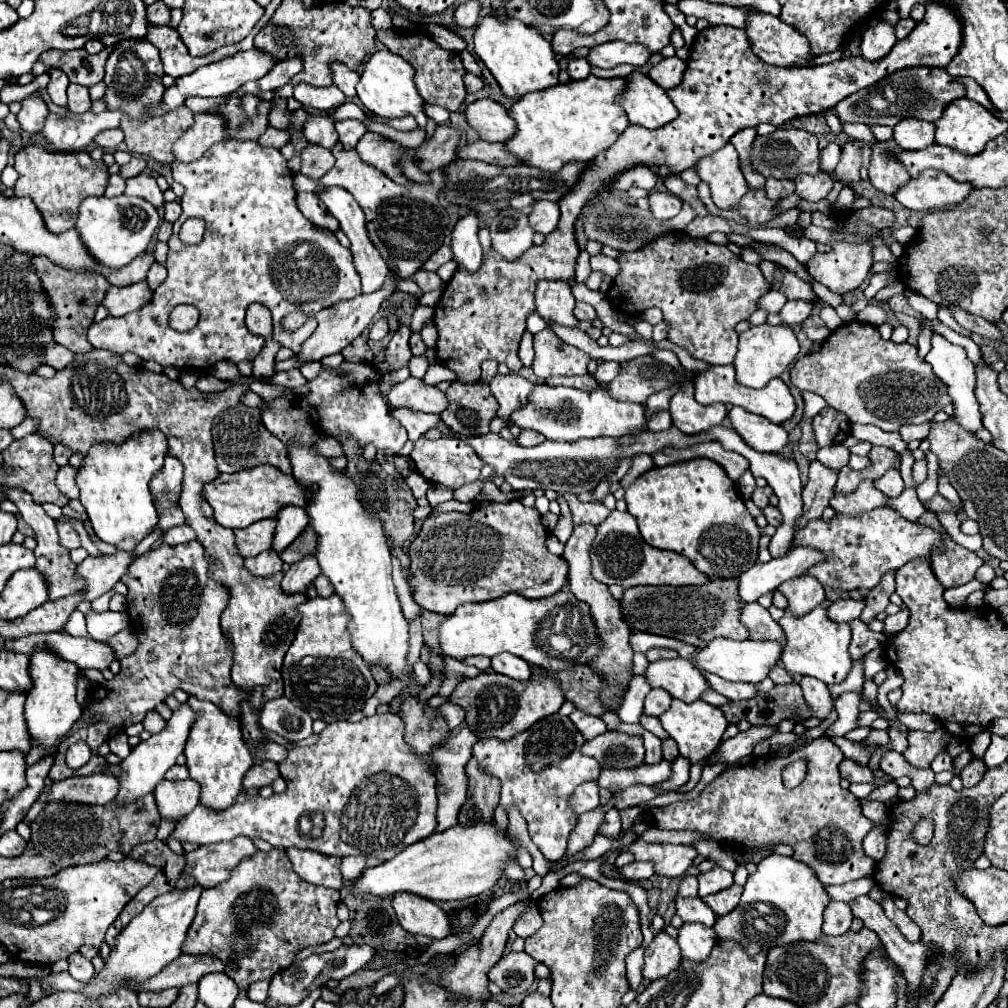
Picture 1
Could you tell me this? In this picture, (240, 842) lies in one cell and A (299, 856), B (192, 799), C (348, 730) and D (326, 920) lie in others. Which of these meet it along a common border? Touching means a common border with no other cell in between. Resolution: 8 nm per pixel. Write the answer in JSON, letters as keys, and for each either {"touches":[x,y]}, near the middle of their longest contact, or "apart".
{"A":"apart","B":"apart","C":{"touches":[228,840]},"D":{"touches":[231,872]}}

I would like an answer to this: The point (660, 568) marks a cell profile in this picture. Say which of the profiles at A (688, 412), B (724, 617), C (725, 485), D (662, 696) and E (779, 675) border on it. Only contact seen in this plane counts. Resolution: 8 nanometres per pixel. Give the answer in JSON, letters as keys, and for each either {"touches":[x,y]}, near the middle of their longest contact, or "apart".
{"A":"apart","B":{"touches":[667,584]},"C":{"touches":[665,549]},"D":"apart","E":"apart"}

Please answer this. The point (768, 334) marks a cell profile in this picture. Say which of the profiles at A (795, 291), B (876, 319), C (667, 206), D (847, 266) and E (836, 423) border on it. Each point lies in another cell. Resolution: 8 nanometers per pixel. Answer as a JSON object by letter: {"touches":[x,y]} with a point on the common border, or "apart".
{"A":"apart","B":"apart","C":"apart","D":"apart","E":"apart"}

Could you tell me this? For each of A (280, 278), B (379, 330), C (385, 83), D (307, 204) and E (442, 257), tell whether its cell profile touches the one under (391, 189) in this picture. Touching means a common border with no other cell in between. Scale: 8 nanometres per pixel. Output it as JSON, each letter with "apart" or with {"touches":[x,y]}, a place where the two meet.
{"A":{"touches":[293,184]},"B":"apart","C":"apart","D":{"touches":[307,191]},"E":{"touches":[431,255]}}

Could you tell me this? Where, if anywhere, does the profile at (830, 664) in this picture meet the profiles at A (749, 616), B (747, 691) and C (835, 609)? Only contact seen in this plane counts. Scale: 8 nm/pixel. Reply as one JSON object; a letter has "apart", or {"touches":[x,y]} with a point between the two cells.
{"A":{"touches":[783,633]},"B":"apart","C":{"touches":[831,618]}}

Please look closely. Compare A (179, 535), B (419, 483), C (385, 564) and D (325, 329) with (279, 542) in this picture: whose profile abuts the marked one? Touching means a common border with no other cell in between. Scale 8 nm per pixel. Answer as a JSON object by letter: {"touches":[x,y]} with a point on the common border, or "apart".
{"A":"apart","B":"apart","C":{"touches":[307,515]},"D":"apart"}

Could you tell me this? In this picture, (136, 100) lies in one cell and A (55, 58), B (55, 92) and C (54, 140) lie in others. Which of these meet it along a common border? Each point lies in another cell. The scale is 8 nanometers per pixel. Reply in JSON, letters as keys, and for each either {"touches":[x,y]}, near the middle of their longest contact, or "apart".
{"A":{"touches":[105,64]},"B":"apart","C":{"touches":[120,110]}}

